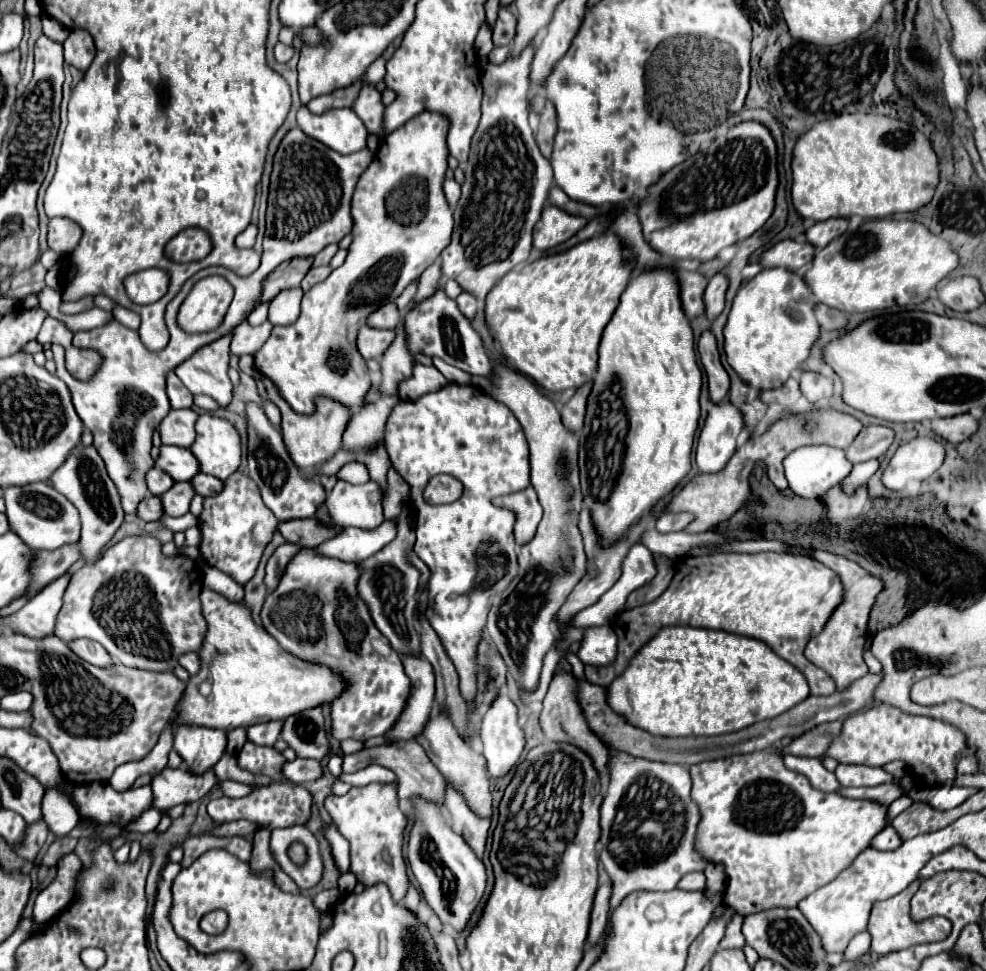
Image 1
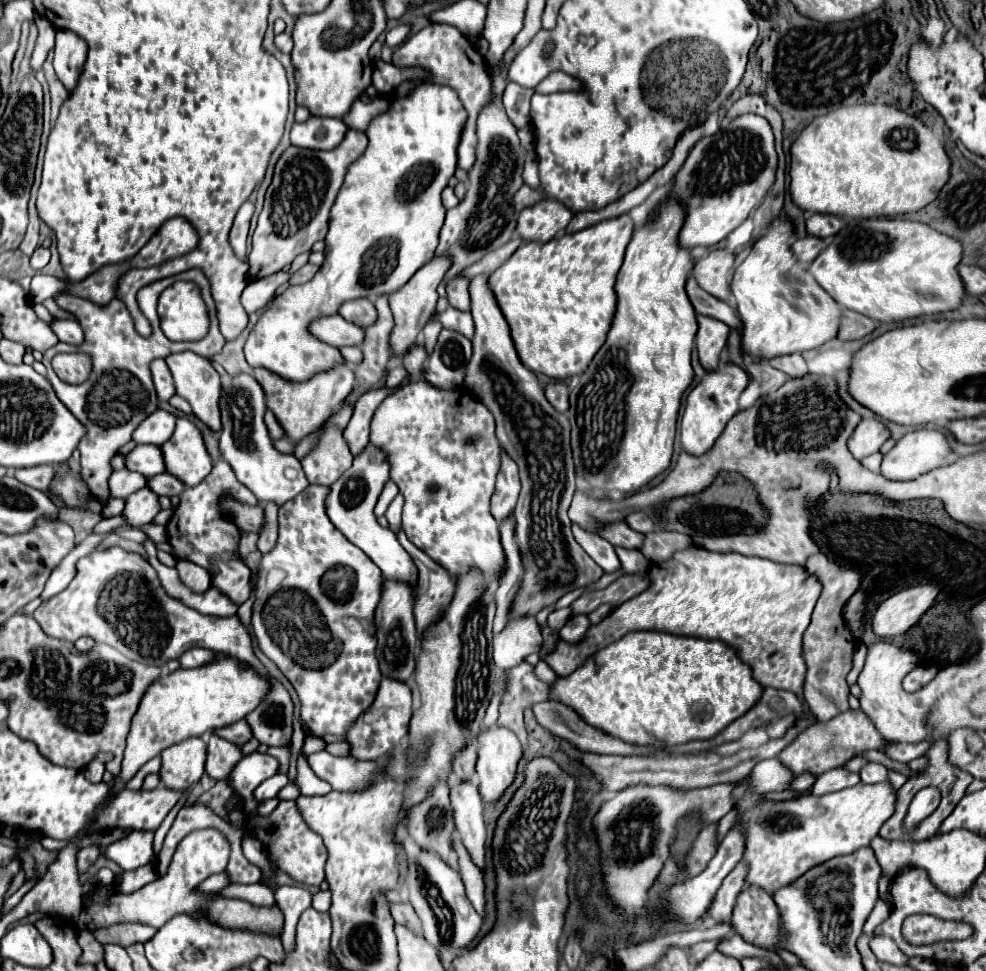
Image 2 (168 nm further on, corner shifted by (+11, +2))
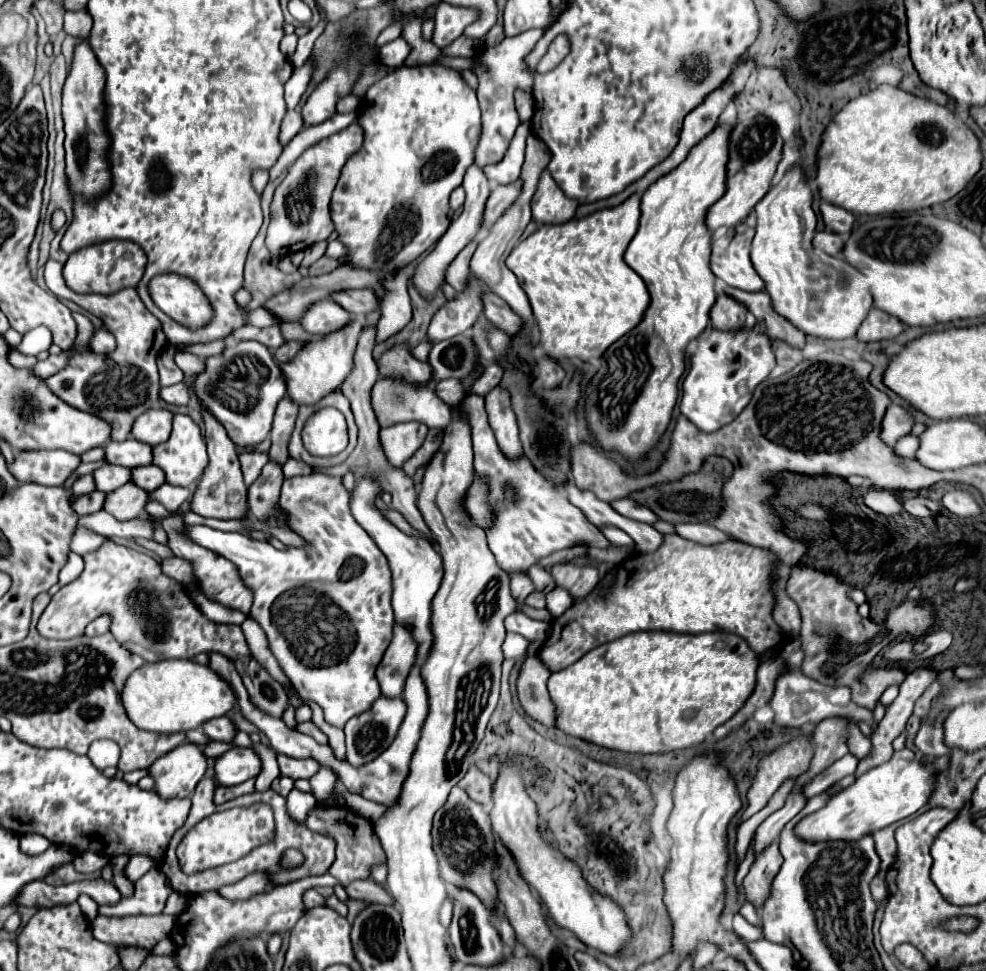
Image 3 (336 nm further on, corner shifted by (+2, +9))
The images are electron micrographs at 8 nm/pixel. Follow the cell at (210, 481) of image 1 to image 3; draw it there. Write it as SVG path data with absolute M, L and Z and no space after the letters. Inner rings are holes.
M144 465L144 467L138 467L138 469L132 469L130 471L130 481L134 485L138 485L140 489L146 489L146 491L152 491L156 489L158 485L164 483L164 473L162 469L158 469L156 465Z

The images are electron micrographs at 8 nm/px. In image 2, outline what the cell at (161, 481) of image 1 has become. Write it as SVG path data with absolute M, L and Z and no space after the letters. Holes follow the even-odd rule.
M117 470L113 472L113 476L109 478L109 488L113 492L113 498L127 498L129 494L141 490L147 486L147 478L131 472L131 470Z

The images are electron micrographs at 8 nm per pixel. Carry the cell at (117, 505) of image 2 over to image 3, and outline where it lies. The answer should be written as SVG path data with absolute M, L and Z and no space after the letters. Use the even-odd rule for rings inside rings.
M92 491L88 495L72 495L68 501L70 501L70 507L76 515L90 515L90 513L96 513L102 509L102 493L100 491Z

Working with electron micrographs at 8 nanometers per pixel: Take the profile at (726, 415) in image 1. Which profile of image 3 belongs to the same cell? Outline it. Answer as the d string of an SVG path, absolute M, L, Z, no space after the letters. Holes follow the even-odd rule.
M742 327L738 331L710 329L706 337L696 339L696 351L690 355L690 369L682 383L680 411L702 431L718 431L742 413L758 383L762 383L774 367L772 339L758 331L758 327Z

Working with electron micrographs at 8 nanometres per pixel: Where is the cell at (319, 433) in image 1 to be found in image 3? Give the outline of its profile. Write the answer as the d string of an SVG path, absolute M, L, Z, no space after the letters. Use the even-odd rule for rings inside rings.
M352 319L342 329L332 331L318 341L308 341L290 363L280 365L286 375L288 395L294 403L312 405L312 403L320 401L326 393L340 389L342 381L346 379L346 373L350 373L350 369L352 369L352 353L354 353L354 345L362 333L362 327L364 325L360 319Z

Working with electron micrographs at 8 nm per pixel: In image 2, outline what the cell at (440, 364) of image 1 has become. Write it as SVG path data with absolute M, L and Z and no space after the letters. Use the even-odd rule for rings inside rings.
M431 318L429 324L423 328L423 346L425 346L427 356L433 352L433 346L435 346L435 340L433 340L433 338L439 336L439 330L441 330L441 328L443 328L443 326L439 324L437 318Z

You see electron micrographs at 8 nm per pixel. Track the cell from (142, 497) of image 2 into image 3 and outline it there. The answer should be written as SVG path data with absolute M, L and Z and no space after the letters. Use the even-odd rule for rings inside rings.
M128 483L106 493L104 511L114 515L118 521L130 521L144 511L146 499L148 493L144 489L136 489L134 483Z

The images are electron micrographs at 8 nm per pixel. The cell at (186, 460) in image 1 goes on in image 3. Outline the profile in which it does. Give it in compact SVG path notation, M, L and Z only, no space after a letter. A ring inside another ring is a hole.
M126 439L122 443L110 441L106 445L106 463L112 465L120 465L120 467L140 467L140 465L150 465L150 445L142 445L140 441L134 439Z

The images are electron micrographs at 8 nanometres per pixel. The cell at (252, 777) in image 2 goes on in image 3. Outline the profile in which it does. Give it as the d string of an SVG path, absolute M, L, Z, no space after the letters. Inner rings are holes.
M234 747L216 757L214 779L222 785L238 785L260 773L260 759L252 749Z

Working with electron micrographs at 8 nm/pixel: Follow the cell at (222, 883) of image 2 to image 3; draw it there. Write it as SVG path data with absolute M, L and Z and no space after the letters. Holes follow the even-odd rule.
M172 893L166 901L166 907L164 907L164 915L178 915L182 911L182 895L180 893Z

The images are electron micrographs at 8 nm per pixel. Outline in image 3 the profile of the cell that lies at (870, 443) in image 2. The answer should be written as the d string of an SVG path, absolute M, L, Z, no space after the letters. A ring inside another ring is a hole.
M890 405L890 409L886 411L884 423L882 423L882 439L888 445L894 445L900 437L908 435L914 427L914 415L902 407L902 405Z

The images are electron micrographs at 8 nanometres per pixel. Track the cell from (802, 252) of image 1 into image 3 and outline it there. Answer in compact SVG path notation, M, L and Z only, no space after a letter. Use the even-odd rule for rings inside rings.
M822 231L822 233L816 233L814 237L814 247L828 253L828 255L834 255L838 257L844 249L844 239L842 235L838 233L828 233L828 231Z

